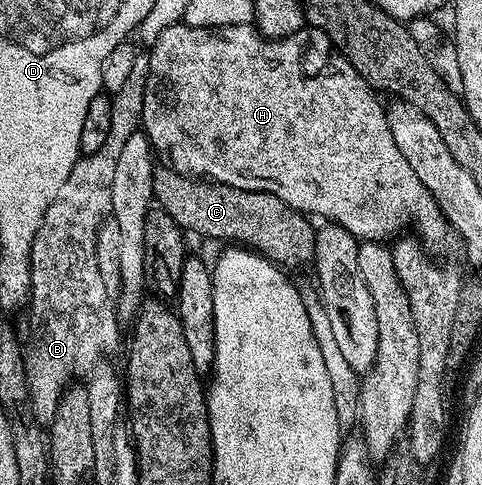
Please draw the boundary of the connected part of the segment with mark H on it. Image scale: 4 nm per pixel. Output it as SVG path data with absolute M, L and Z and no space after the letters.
M181 21L166 28L146 55L149 58L149 68L146 76L146 96L142 104L144 117L142 130L152 142L153 151L159 157L161 154L168 161L165 163L176 173L201 180L221 182L250 192L270 192L278 196L278 200L290 204L290 208L299 210L301 214L309 216L317 214L318 217L324 218L320 220L327 220L329 223L346 228L346 232L365 242L395 239L403 231L400 229L410 225L411 222L416 222L415 233L429 247L440 246L447 240L448 234L450 235L450 225L434 200L434 196L426 188L426 184L422 184L422 180L414 176L414 168L410 168L406 156L398 152L398 144L394 144L394 136L390 132L388 111L385 103L383 101L380 103L381 95L373 90L372 85L356 71L354 64L346 55L334 48L330 36L325 31L305 28L285 38L269 40L252 24L204 29L185 25Z

